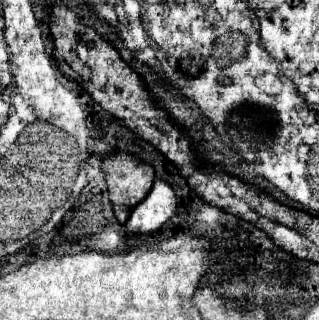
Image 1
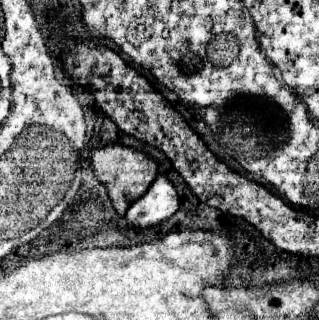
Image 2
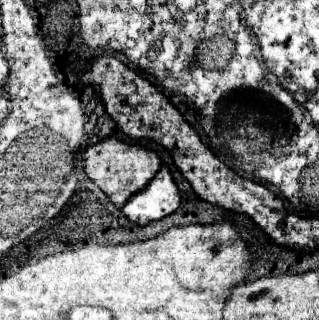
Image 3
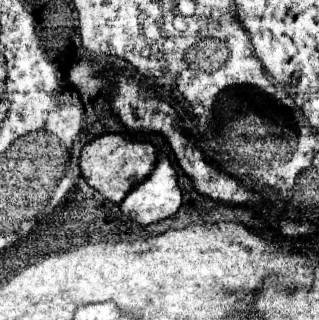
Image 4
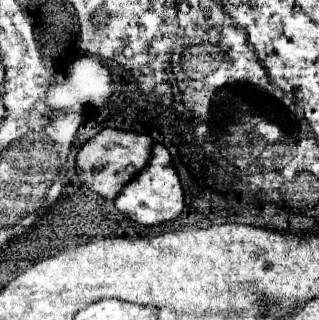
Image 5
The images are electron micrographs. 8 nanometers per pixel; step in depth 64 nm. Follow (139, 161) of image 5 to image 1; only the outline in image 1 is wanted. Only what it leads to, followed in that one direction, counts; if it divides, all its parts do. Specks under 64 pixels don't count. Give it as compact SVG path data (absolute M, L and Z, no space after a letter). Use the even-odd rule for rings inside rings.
M118 152L102 160L102 172L106 176L110 202L120 224L128 220L130 210L146 198L154 184L154 168L138 162L134 156Z

